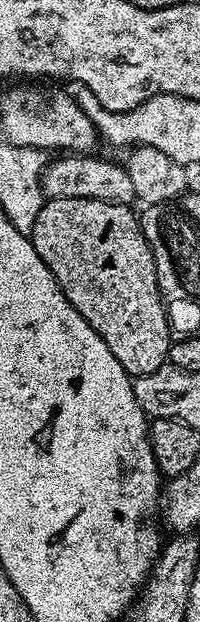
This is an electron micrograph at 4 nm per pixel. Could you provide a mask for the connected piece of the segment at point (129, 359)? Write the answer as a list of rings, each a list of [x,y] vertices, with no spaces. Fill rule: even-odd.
[[[94,198],[45,199],[34,218],[30,239],[38,258],[46,262],[50,274],[58,282],[62,294],[90,322],[97,334],[110,346],[110,351],[118,362],[135,378],[154,374],[166,363],[168,349],[174,343],[174,333],[168,323],[168,310],[164,307],[164,297],[160,295],[158,274],[154,266],[152,247],[140,229],[139,215],[126,204],[111,204]]]

